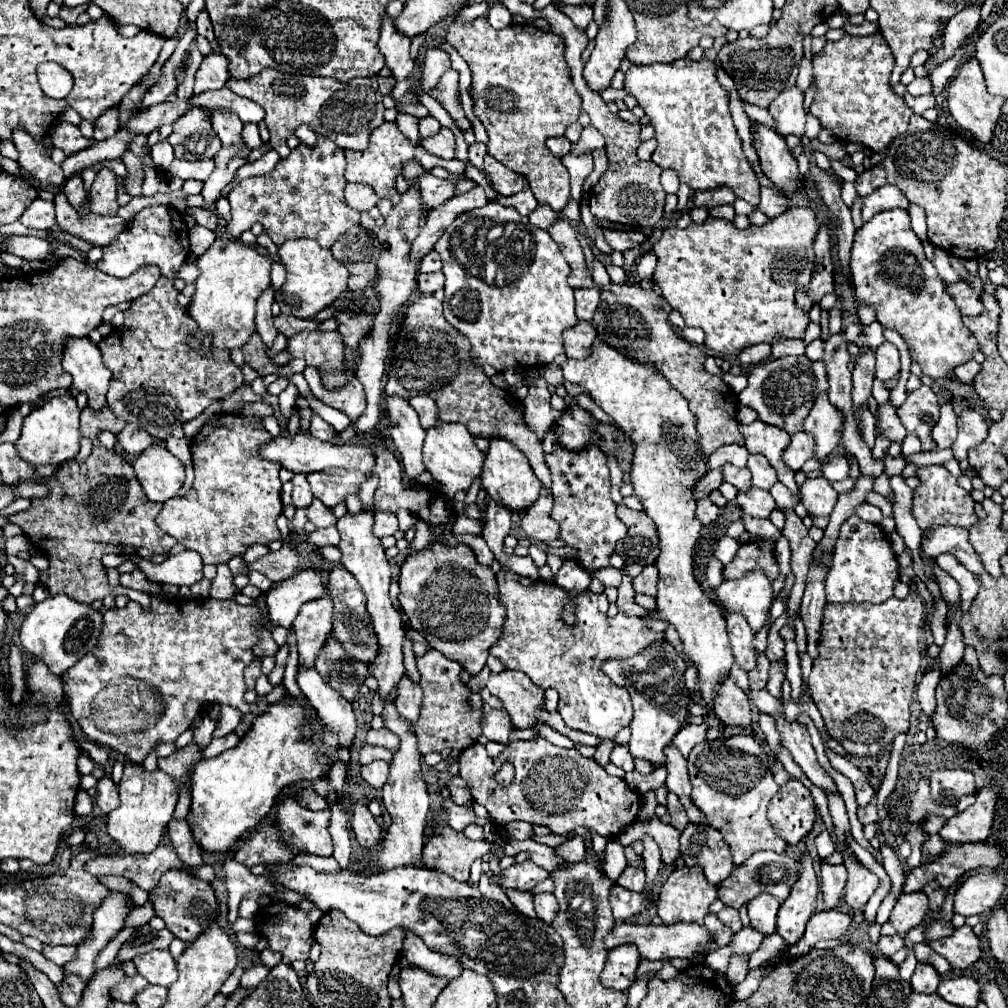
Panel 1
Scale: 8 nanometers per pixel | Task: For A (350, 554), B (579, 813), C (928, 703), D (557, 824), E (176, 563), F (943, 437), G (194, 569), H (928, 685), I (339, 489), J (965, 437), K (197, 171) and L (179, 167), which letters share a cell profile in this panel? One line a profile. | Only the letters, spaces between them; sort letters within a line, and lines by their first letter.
A
B D
C H
E G
F
I
J
K L

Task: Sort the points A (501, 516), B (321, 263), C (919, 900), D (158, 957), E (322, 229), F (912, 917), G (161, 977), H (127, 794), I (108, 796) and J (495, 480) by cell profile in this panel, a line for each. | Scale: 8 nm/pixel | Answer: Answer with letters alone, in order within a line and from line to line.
A
B
C F
D G
E
H
I
J

